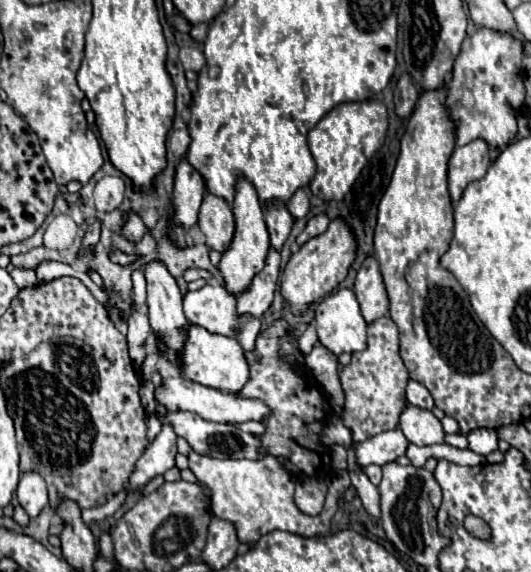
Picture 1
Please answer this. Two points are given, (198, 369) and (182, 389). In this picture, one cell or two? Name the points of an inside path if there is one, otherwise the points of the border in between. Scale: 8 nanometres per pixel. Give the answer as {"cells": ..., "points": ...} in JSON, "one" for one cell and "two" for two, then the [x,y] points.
{"cells":"two","points":[[175,364],[187,380],[192,380],[209,388],[215,388],[215,390],[221,390],[221,392],[236,393]]}

